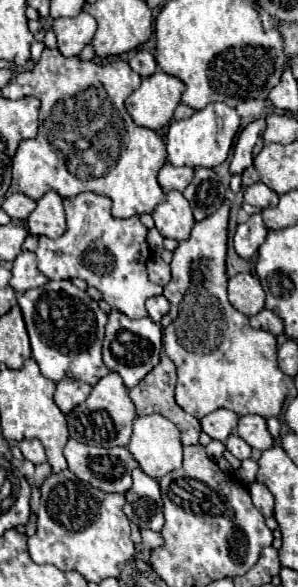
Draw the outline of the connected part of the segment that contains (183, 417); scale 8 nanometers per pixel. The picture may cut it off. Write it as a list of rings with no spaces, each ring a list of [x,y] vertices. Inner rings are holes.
[[[162,354],[162,358],[160,358],[160,364],[156,366],[156,368],[152,368],[140,382],[138,382],[138,386],[134,386],[132,390],[130,390],[130,398],[132,398],[132,402],[134,402],[134,406],[136,406],[136,412],[142,416],[142,414],[152,414],[152,412],[158,412],[158,414],[162,414],[162,416],[166,416],[168,420],[172,420],[176,426],[178,426],[178,430],[180,430],[180,434],[182,434],[182,444],[198,444],[198,436],[200,436],[200,422],[192,416],[192,414],[188,414],[188,412],[184,412],[178,404],[176,404],[176,400],[174,400],[174,384],[176,384],[176,366],[174,366],[174,362],[166,356],[166,354]]]

